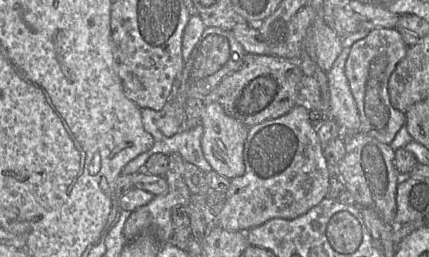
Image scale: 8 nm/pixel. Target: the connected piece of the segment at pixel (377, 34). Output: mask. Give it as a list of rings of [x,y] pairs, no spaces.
[[[374,29],[367,37],[354,43],[345,64],[345,74],[355,99],[360,131],[383,144],[391,144],[400,128],[406,125],[405,113],[395,109],[390,102],[388,82],[397,64],[405,57],[408,46],[394,29]]]

